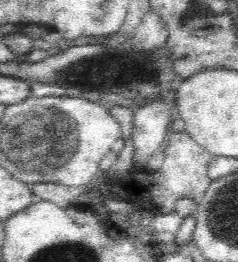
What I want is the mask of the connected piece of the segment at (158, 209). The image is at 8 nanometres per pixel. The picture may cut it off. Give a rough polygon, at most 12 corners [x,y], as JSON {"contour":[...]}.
{"contour":[[186,131],[166,138],[157,171],[100,182],[153,215],[200,201],[212,155]]}

